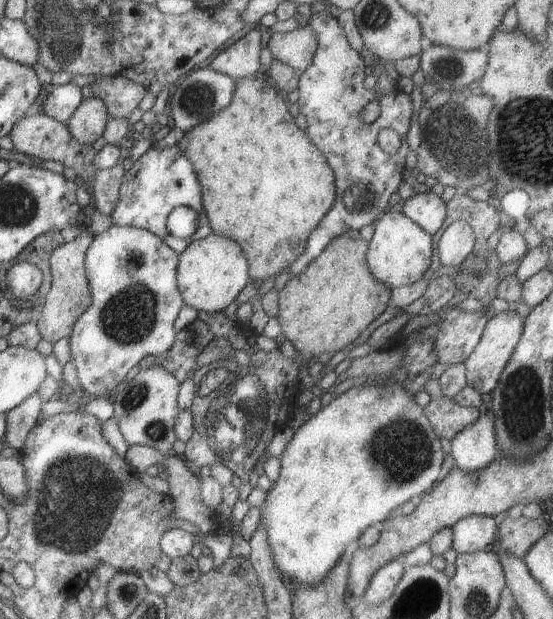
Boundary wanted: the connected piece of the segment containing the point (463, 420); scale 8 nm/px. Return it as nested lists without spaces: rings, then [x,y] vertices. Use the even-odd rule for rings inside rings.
[[[432,397],[423,410],[440,440],[453,441],[462,429],[474,424],[481,416],[481,410],[460,406],[448,397]]]

